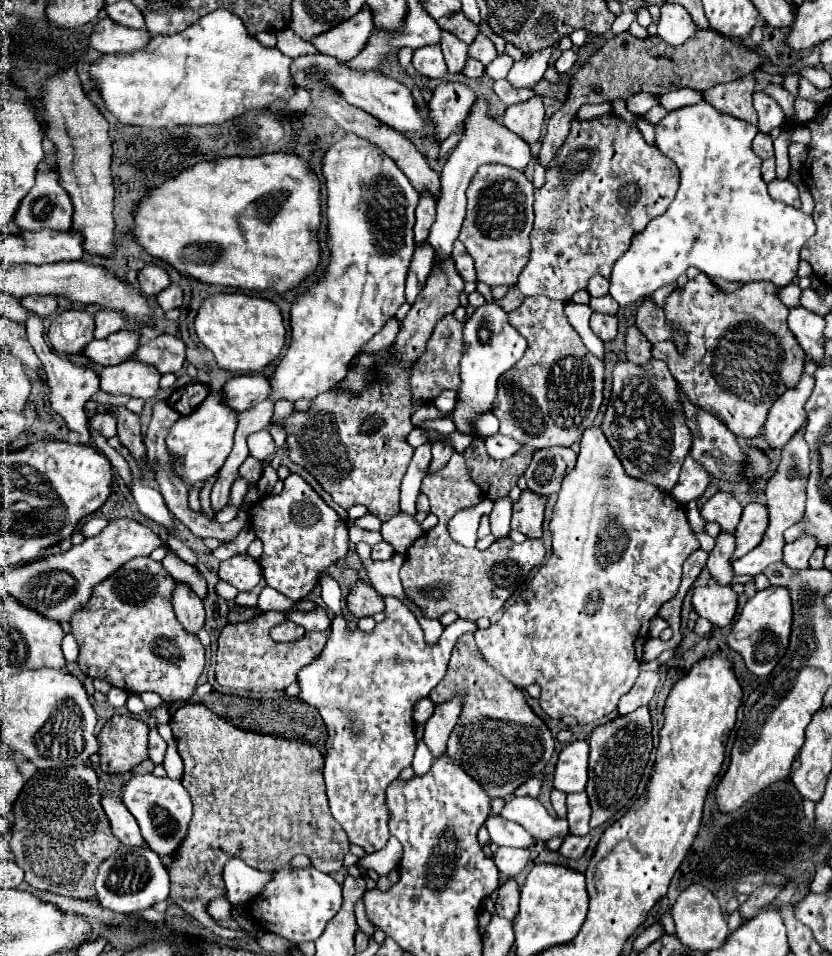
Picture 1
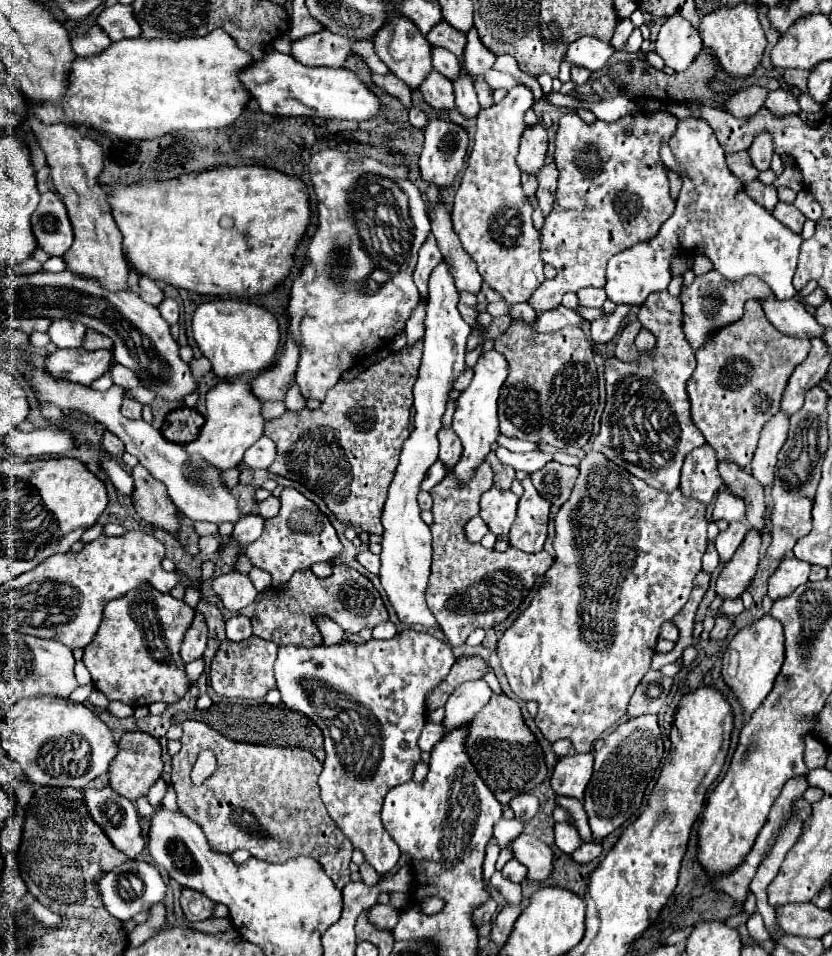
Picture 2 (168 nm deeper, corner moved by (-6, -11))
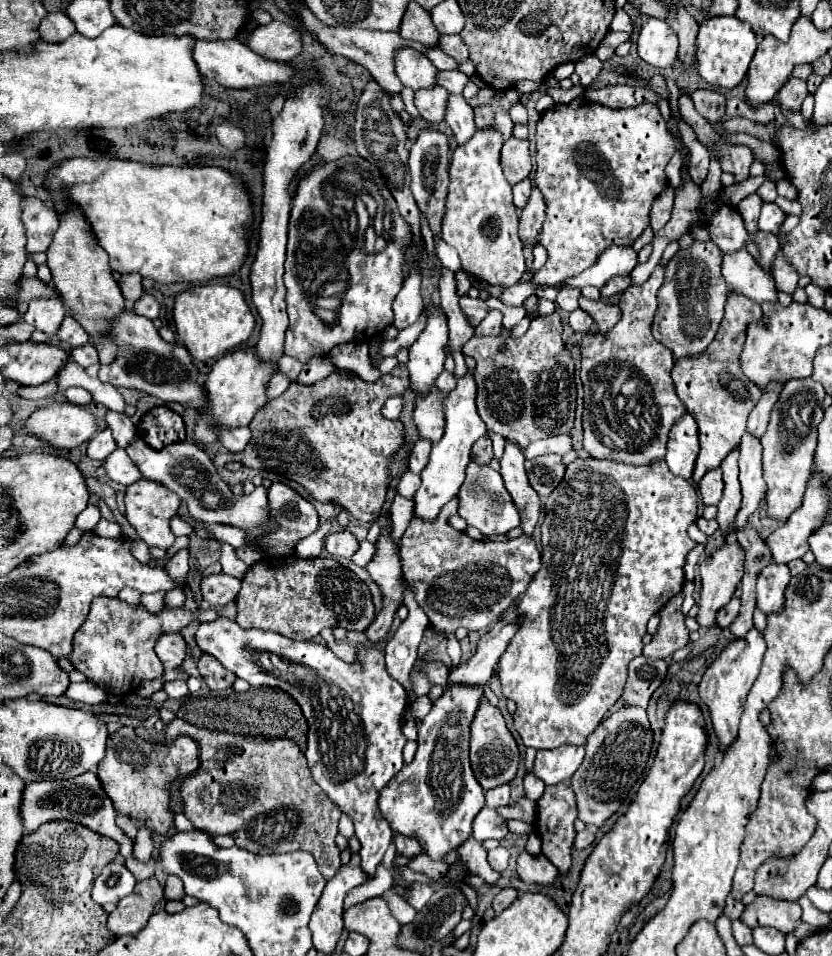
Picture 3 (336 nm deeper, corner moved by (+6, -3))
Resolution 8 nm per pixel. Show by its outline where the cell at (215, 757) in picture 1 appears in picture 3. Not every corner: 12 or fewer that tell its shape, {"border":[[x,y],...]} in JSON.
{"border":[[176,717],[200,767],[184,815],[258,855],[336,875],[342,811],[292,739]]}

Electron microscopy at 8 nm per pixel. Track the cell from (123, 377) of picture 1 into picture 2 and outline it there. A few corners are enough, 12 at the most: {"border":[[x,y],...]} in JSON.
{"border":[[126,395],[122,401],[122,415],[140,419],[142,403]]}

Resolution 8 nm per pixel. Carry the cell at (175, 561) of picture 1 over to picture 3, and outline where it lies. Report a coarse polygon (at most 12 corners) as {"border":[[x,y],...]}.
{"border":[[180,587],[166,591],[164,607],[182,607],[184,591]]}

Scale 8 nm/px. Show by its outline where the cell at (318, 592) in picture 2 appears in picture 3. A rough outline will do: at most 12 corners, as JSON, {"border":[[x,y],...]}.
{"border":[[332,557],[248,569],[240,627],[310,641],[374,621],[368,585]]}

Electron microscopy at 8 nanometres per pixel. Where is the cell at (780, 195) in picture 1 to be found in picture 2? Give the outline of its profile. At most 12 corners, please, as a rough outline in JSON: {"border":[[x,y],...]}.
{"border":[[778,203],[774,217],[800,233],[806,217],[792,203]]}

